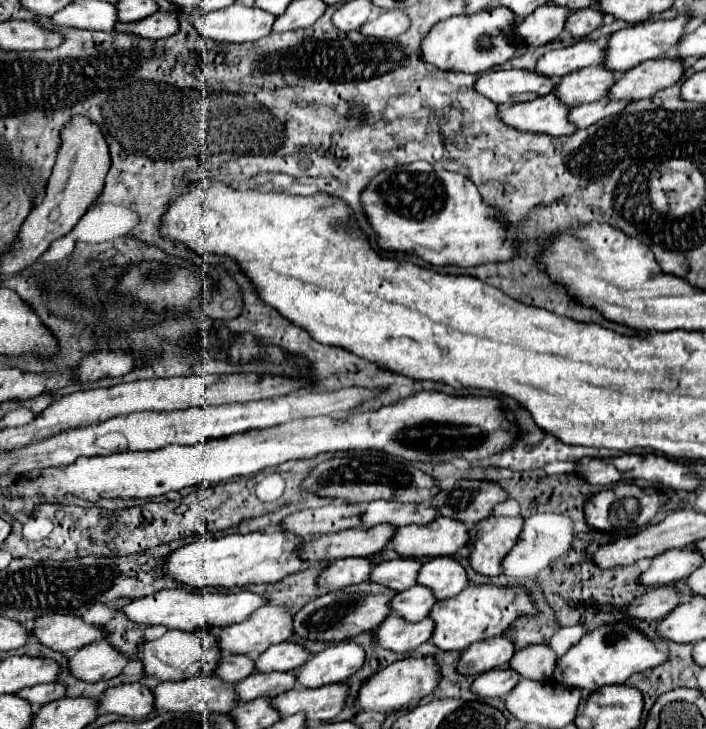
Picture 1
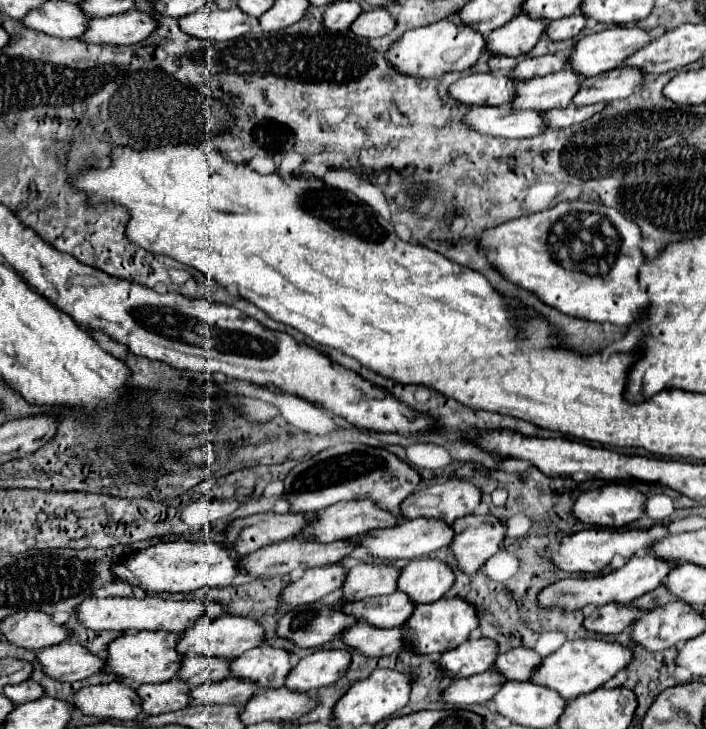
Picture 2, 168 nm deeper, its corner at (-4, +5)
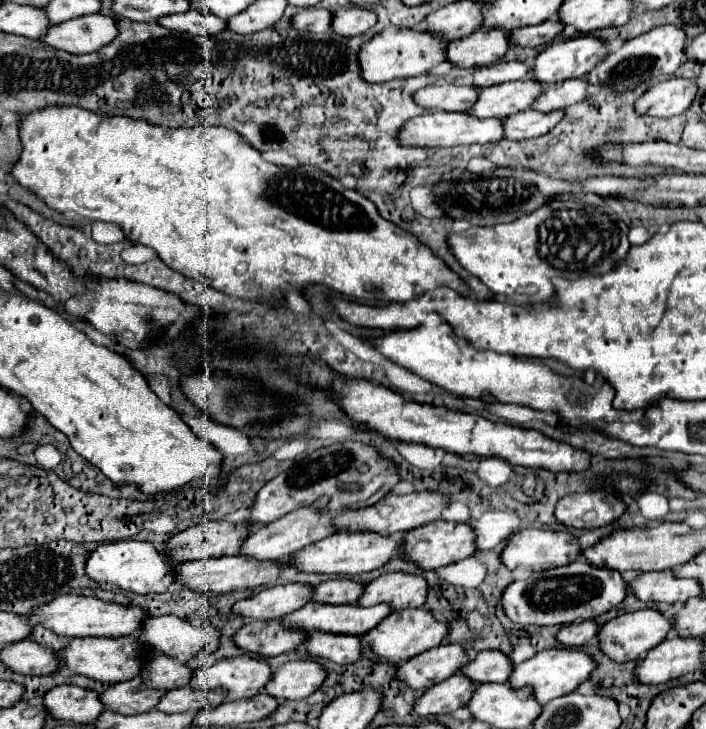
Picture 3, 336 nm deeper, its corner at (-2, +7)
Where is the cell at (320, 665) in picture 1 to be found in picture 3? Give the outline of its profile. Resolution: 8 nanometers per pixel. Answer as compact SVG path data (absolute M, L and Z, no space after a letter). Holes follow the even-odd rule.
M313 659L289 661L275 671L275 677L265 691L277 699L305 699L321 687L325 675L325 667Z

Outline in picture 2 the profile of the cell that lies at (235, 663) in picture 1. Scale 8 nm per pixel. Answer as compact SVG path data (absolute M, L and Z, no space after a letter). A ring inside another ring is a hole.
M183 657L177 679L197 687L209 681L223 681L229 675L229 661L211 657Z

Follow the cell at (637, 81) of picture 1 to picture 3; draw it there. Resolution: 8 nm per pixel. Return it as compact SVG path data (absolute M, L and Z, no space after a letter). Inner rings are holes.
M565 79L561 83L551 83L545 89L545 95L533 103L533 109L537 111L553 111L553 109L565 109L569 105L575 105L591 95L595 87L589 83L589 79Z

